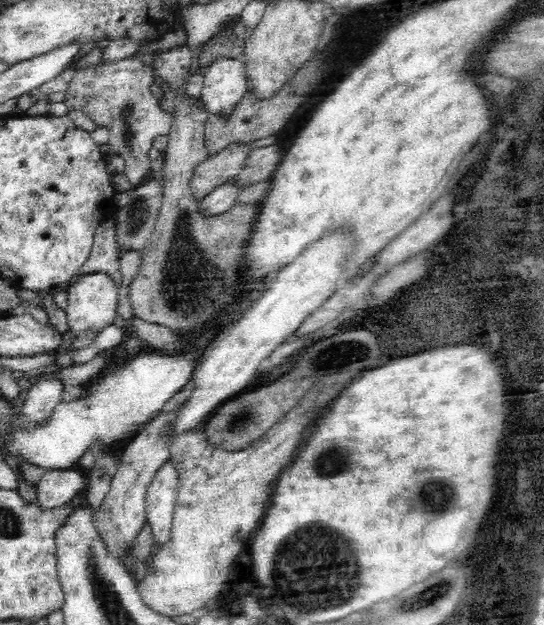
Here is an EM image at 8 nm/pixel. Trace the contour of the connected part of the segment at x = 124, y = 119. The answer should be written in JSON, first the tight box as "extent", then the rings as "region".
{"extent":[64,57,172,186],"region":[[[130,57],[119,62],[107,62],[103,66],[89,66],[81,72],[75,72],[67,92],[64,103],[68,110],[82,110],[87,116],[95,122],[98,127],[108,128],[108,144],[112,146],[114,154],[121,156],[125,161],[123,173],[133,186],[140,185],[149,178],[151,167],[148,160],[148,152],[152,147],[153,138],[167,135],[172,124],[172,114],[165,112],[159,106],[158,97],[150,90],[150,84],[153,82],[153,70],[151,66],[143,64],[141,60],[131,60]]]}

